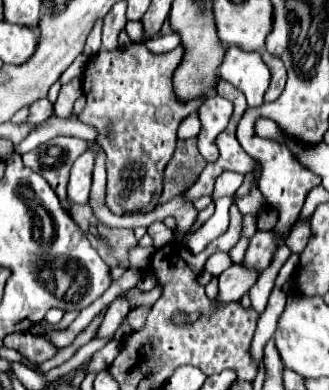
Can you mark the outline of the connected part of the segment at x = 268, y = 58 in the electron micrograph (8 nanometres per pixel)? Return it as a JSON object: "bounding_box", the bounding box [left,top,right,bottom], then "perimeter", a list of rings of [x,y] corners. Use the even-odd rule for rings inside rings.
{"bounding_box":[262,51,286,101],"perimeter":[[[262,51],[262,57],[264,57],[264,63],[268,65],[268,69],[272,73],[272,83],[270,83],[270,89],[266,93],[266,99],[276,101],[280,97],[280,93],[284,91],[284,85],[286,85],[286,67],[278,57],[270,55],[268,51]]]}

